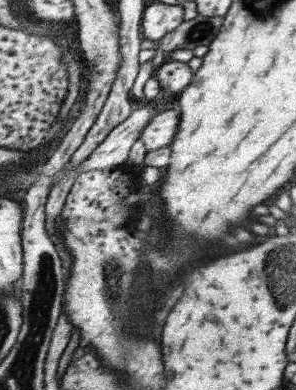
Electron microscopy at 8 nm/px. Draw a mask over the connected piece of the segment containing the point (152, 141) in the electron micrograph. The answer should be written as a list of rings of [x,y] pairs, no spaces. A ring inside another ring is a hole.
[[[170,108],[159,111],[150,119],[150,123],[144,132],[140,133],[139,138],[146,144],[148,151],[158,150],[174,141],[178,125],[180,125],[180,115],[182,112],[176,112]]]

